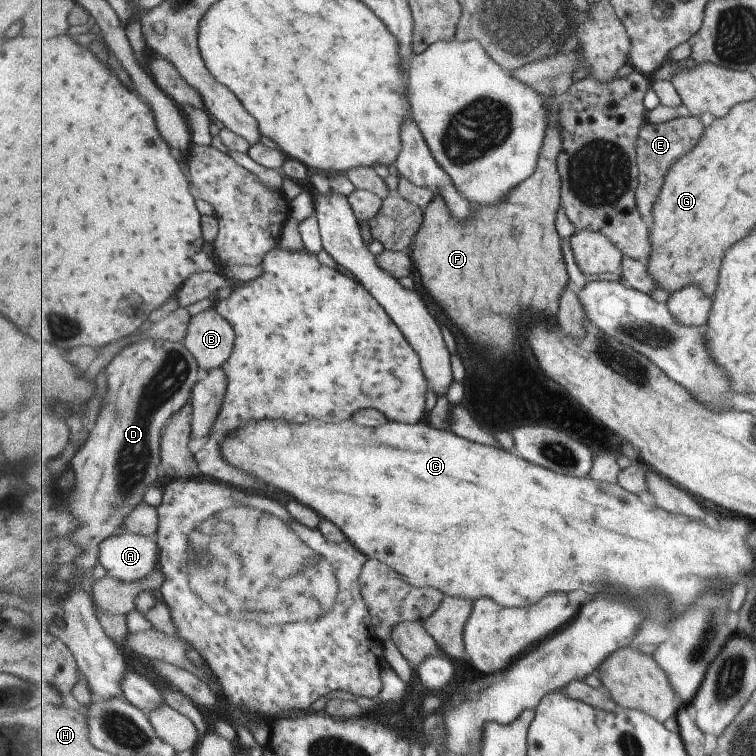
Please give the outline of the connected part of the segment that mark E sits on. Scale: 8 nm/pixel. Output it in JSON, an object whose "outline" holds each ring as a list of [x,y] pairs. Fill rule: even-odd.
{"outline":[[[697,116],[679,117],[663,125],[654,125],[647,122],[641,132],[637,134],[638,162],[641,164],[640,185],[636,194],[636,201],[639,203],[639,210],[646,220],[649,228],[654,219],[654,204],[658,201],[666,181],[666,174],[670,168],[691,152],[702,140],[706,127],[699,122]]]}

